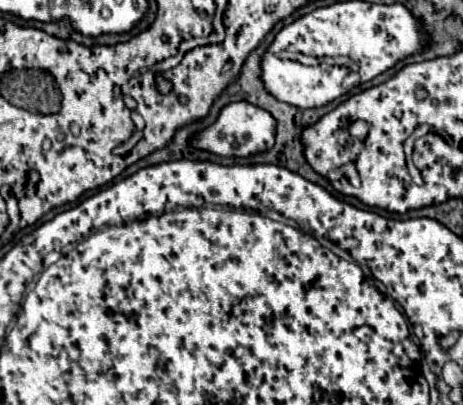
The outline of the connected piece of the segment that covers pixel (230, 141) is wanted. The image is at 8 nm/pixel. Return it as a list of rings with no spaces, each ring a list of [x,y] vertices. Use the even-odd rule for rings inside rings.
[[[247,100],[229,103],[221,109],[215,123],[205,129],[199,129],[189,141],[189,147],[209,151],[221,157],[249,157],[255,153],[269,151],[275,145],[275,119],[269,111],[255,107]]]

